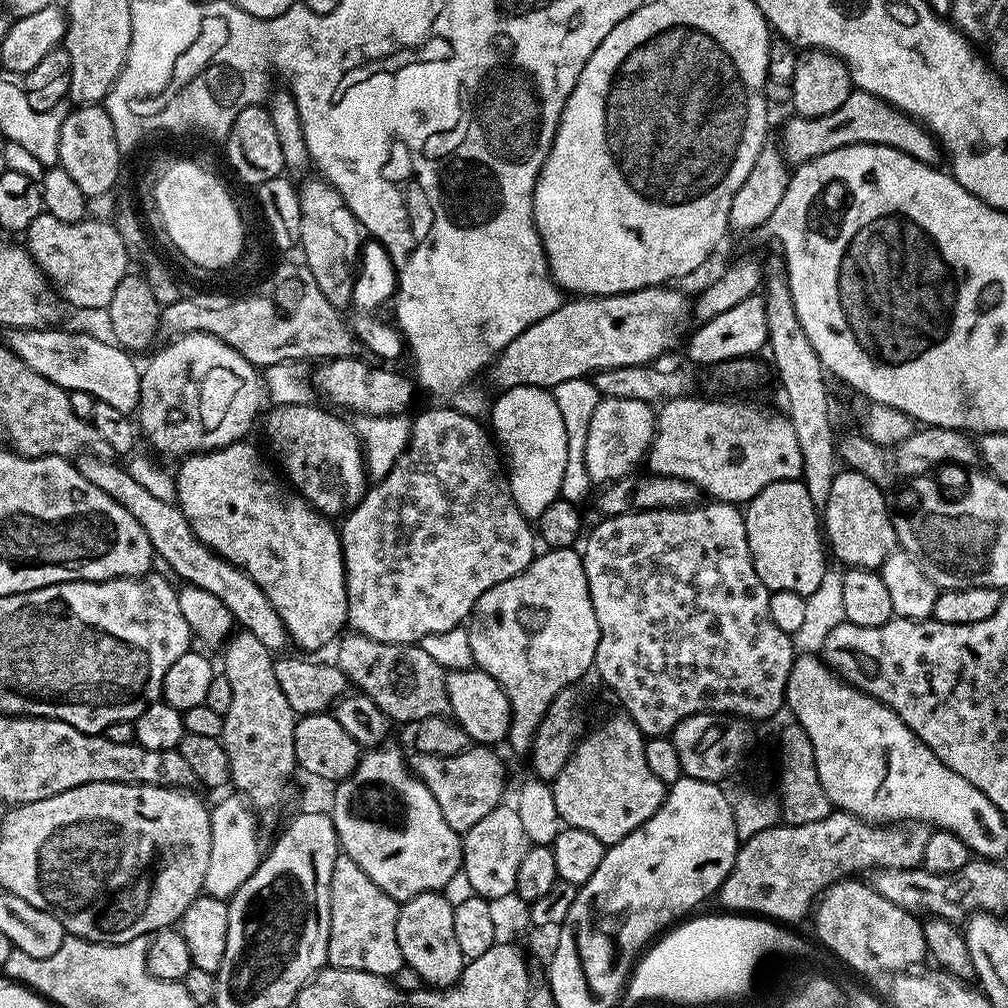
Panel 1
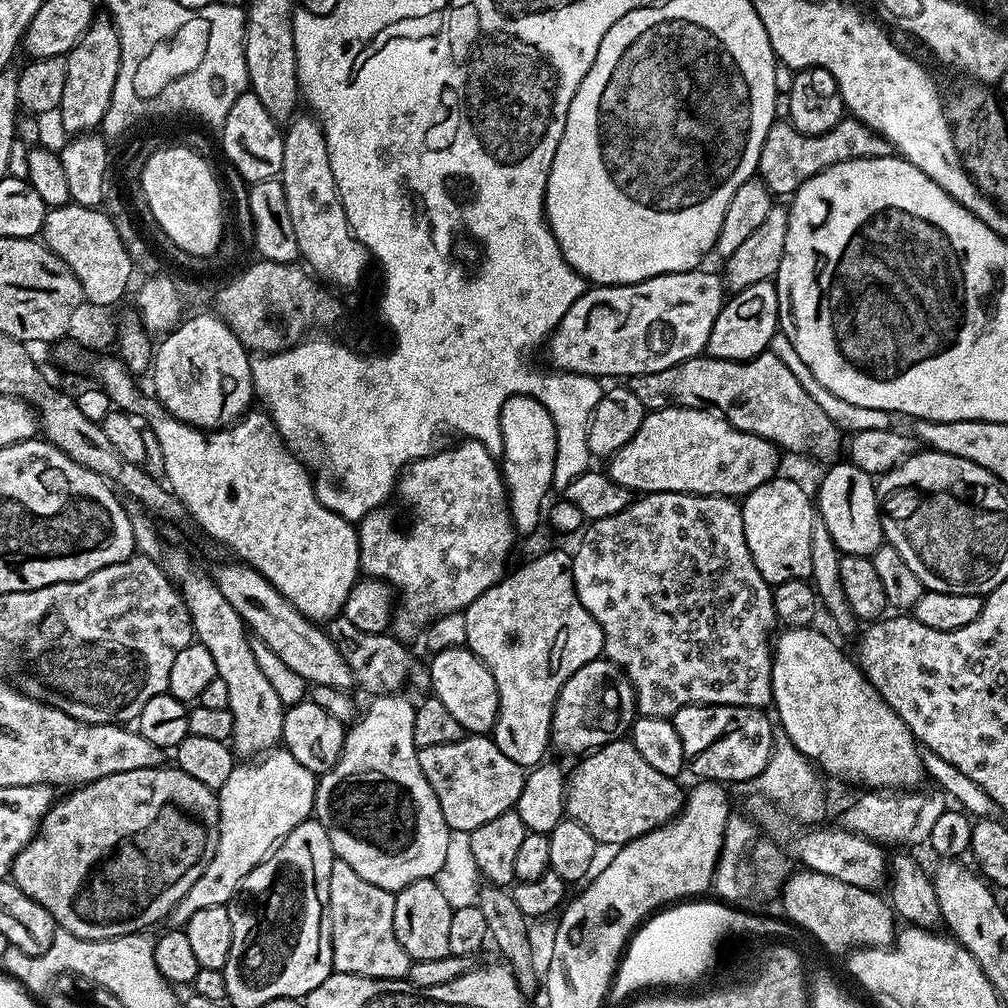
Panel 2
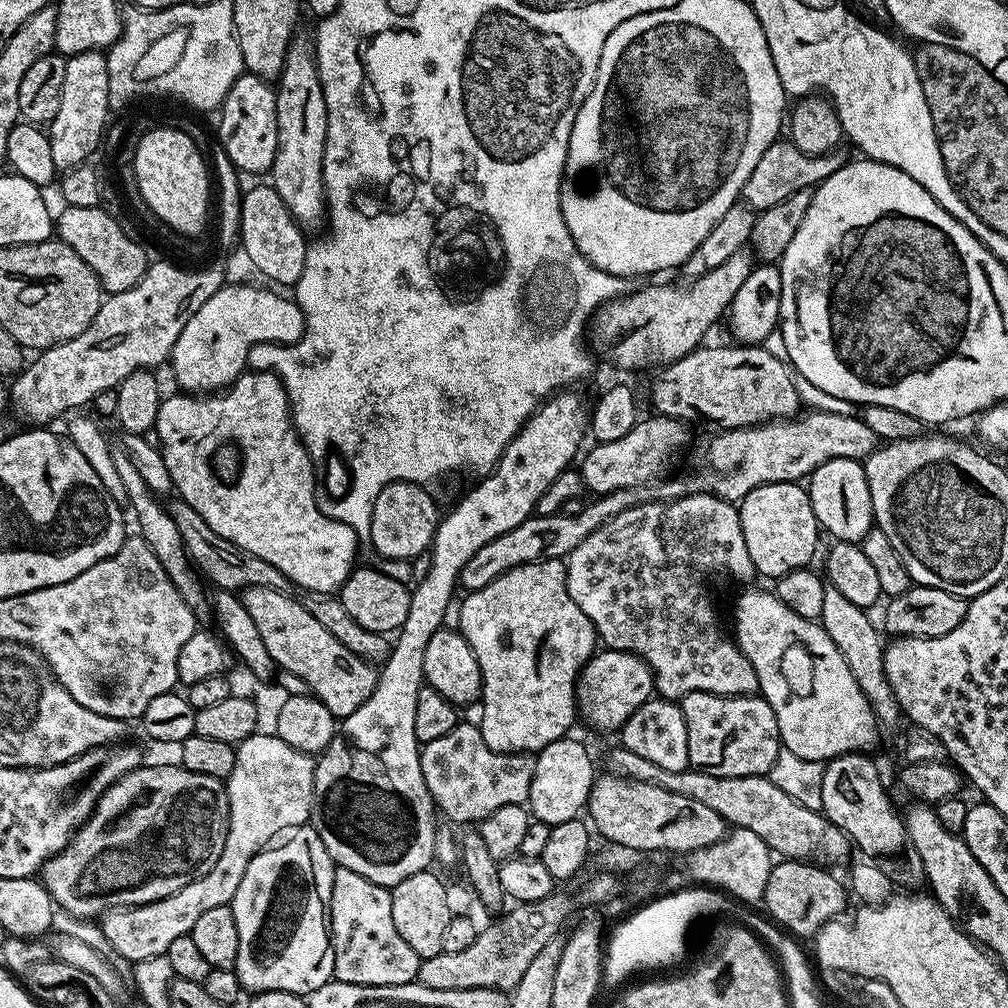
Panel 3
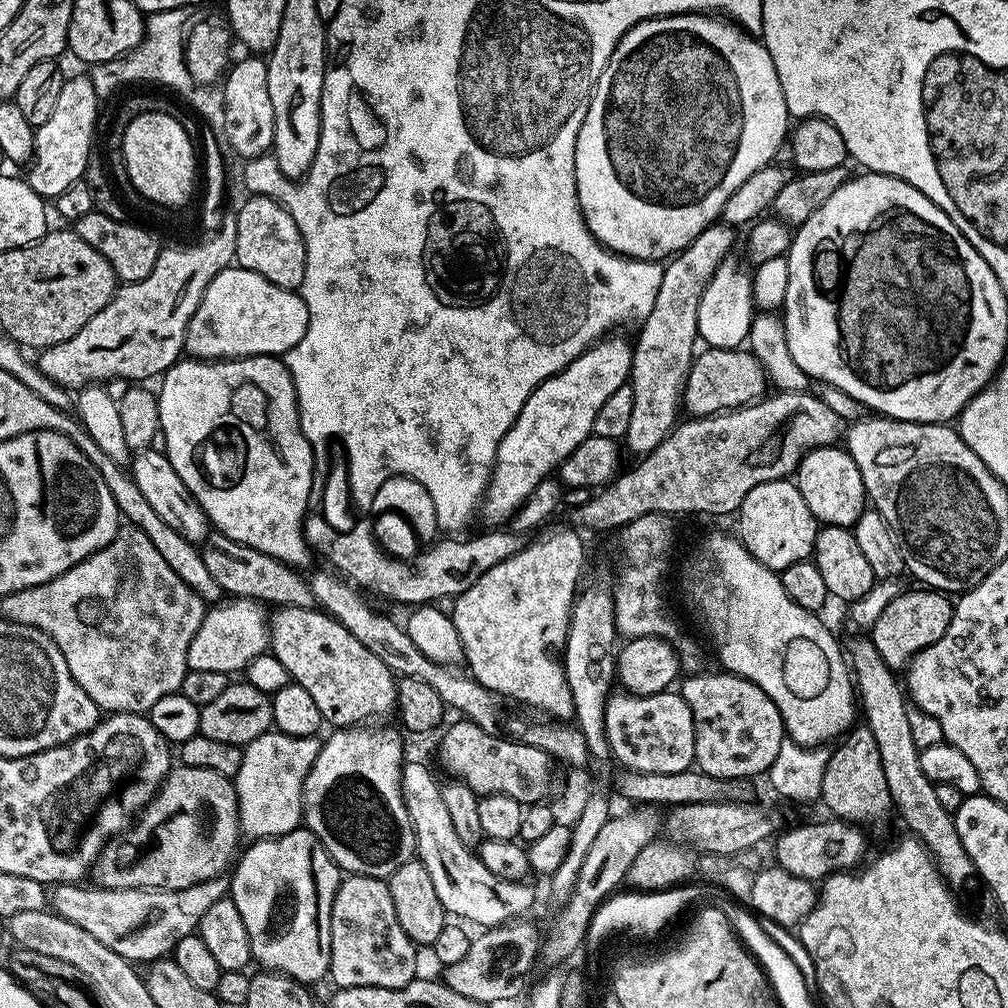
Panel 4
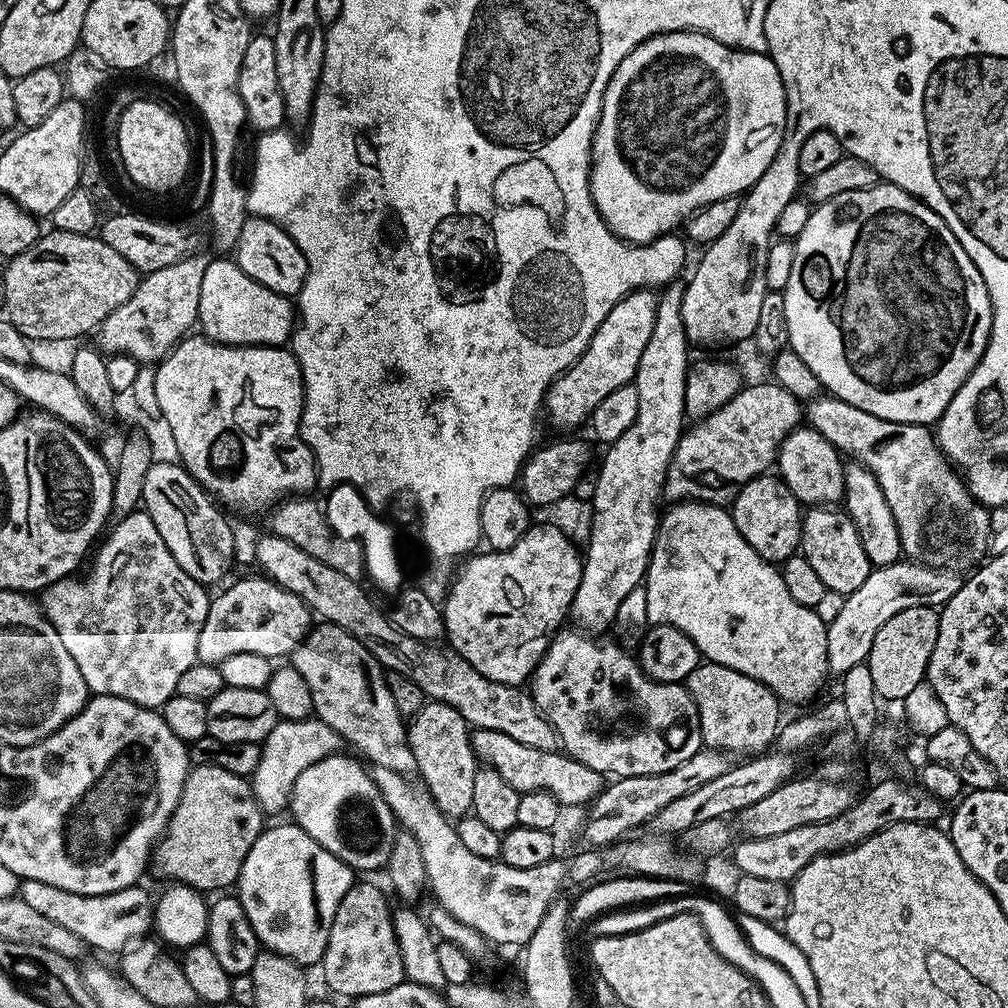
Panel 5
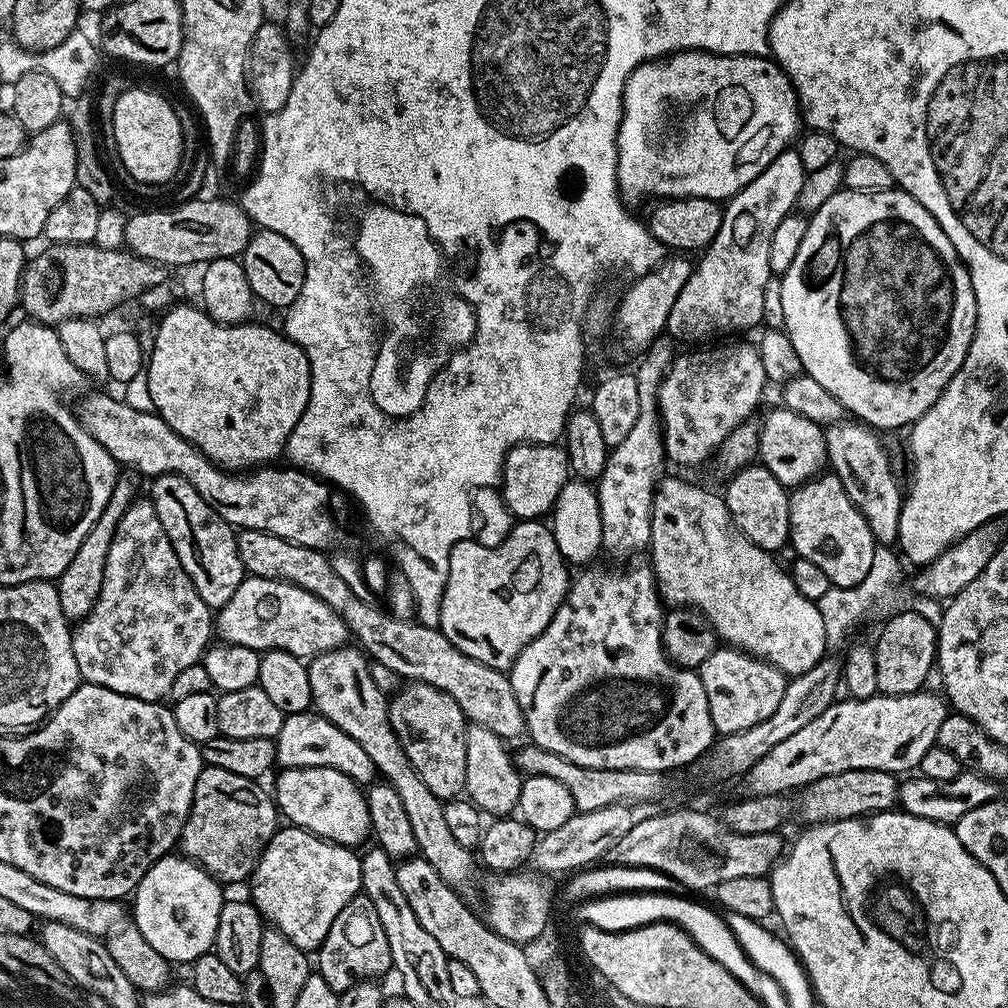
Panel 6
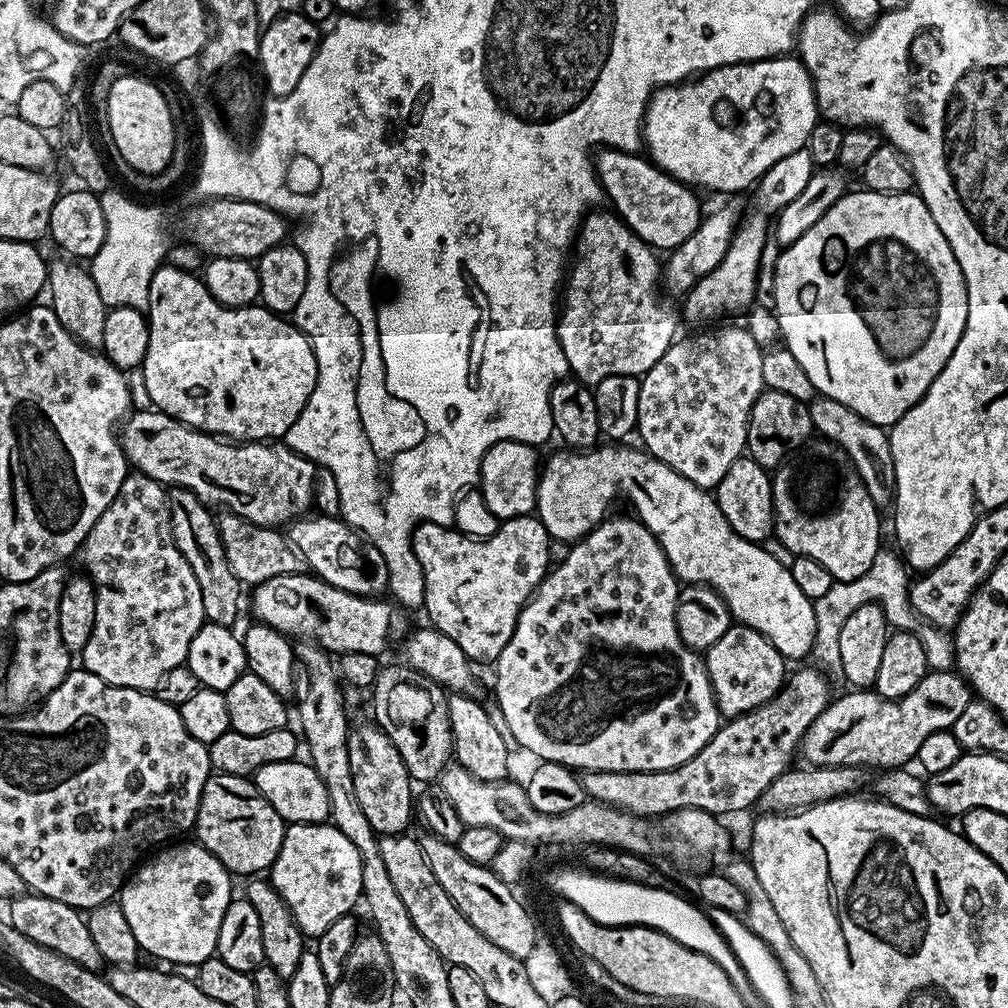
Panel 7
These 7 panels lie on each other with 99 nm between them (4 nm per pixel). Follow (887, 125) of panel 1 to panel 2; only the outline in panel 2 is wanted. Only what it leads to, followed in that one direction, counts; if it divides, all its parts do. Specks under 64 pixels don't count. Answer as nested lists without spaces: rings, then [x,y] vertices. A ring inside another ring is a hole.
[[[780,118],[770,126],[766,142],[762,142],[758,178],[771,190],[773,197],[788,198],[798,190],[798,186],[802,186],[802,182],[806,182],[806,178],[814,178],[814,174],[838,162],[891,156],[893,152],[892,143],[886,137],[879,136],[873,128],[855,118],[840,120],[838,126],[817,136],[802,134],[802,130],[795,128],[787,119]]]

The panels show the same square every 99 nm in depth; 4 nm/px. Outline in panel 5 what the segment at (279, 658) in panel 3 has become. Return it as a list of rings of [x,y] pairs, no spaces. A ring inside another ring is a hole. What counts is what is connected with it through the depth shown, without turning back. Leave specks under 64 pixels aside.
[[[317,623],[309,631],[307,638],[292,651],[290,664],[298,670],[298,674],[302,674],[302,678],[306,678],[306,686],[310,686],[315,715],[322,722],[326,722],[330,730],[338,733],[345,745],[353,744],[357,748],[355,751],[369,765],[386,766],[386,770],[398,770],[398,774],[409,778],[417,775],[414,755],[408,741],[406,720],[398,714],[398,709],[394,706],[390,686],[386,686],[386,670],[362,646],[362,642],[358,642],[358,638],[333,624]]]

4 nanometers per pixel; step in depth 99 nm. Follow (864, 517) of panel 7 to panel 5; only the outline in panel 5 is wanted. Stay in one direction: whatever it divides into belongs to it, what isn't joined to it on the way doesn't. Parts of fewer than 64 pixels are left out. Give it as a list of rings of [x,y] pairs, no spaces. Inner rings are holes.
[[[812,506],[803,513],[800,521],[799,551],[814,566],[818,578],[828,590],[849,596],[871,574],[873,566],[870,558],[866,558],[866,550],[862,550],[862,538],[858,538],[858,530],[847,512],[832,506]]]

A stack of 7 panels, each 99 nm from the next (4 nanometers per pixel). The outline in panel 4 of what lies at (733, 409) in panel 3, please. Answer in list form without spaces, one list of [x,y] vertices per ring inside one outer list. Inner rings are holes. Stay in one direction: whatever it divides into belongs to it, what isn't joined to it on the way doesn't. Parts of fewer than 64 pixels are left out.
[[[709,348],[693,359],[684,383],[682,408],[689,417],[715,416],[733,408],[753,404],[765,395],[766,377],[763,366],[748,350],[740,348]]]

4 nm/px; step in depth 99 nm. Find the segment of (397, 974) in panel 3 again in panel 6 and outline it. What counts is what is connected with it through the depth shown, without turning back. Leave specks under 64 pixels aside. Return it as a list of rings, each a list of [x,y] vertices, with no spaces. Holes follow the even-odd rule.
[[[361,894],[346,906],[342,906],[342,914],[334,918],[334,926],[330,926],[330,934],[320,944],[318,949],[318,975],[326,978],[330,990],[342,993],[350,990],[359,980],[380,978],[383,972],[393,971],[390,947],[386,933],[381,925],[381,919],[374,908],[374,902]]]

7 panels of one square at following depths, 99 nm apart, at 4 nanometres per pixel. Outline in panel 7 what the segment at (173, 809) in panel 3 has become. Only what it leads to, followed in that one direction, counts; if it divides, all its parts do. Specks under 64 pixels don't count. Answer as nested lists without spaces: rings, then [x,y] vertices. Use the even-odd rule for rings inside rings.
[[[223,774],[208,777],[198,806],[194,836],[233,877],[252,878],[267,873],[278,858],[278,850],[282,850],[285,827],[278,810],[266,802],[249,777]]]

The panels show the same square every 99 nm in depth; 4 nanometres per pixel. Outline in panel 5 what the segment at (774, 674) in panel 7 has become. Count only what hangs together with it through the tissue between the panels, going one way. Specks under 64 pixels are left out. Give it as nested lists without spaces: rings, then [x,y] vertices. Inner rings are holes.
[[[701,662],[688,676],[686,687],[698,706],[703,747],[729,754],[760,754],[773,747],[782,725],[782,701],[762,682],[730,670],[730,666]]]

